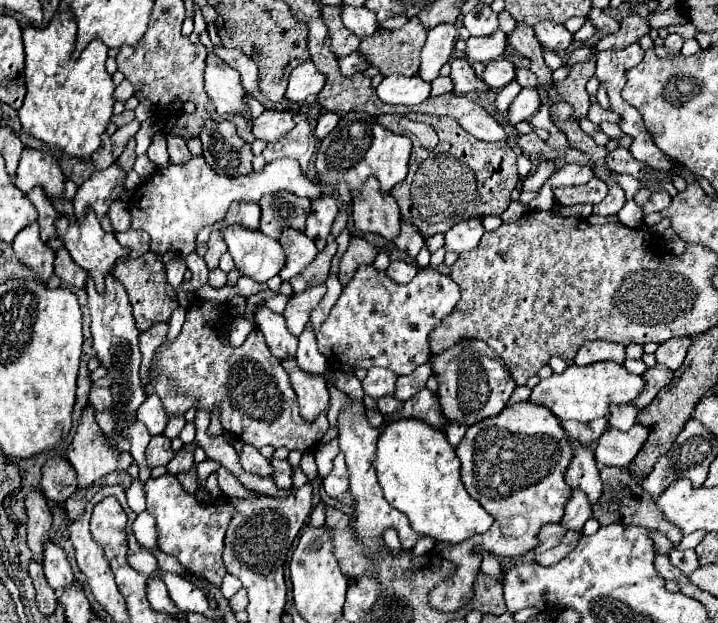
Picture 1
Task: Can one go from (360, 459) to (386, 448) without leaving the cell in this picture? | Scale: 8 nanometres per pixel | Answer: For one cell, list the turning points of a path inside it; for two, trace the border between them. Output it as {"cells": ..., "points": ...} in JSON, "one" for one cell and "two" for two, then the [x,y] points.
{"cells":"two","points":[[380,432],[376,443],[375,457],[372,461],[373,468],[375,468],[377,480],[385,500],[393,508],[403,512],[409,519],[410,525]]}

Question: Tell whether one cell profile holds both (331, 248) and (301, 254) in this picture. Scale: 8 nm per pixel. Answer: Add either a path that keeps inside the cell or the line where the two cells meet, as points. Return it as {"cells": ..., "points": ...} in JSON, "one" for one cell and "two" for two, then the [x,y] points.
{"cells":"two","points":[[289,281],[311,264],[318,251]]}

